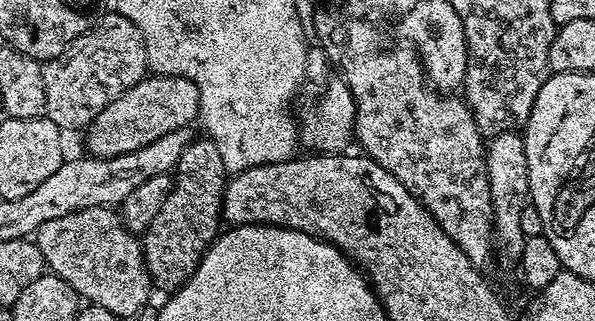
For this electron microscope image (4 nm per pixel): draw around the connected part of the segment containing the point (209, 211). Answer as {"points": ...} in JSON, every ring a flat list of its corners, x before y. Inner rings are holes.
{"points":[[209,138,191,139,190,145,180,154,178,167,172,176,170,193,160,206,160,214,152,218,146,231,141,233,142,253,150,269,153,287,177,290,196,270,202,254,218,239,222,219,222,195,226,189,228,173,220,150]]}

